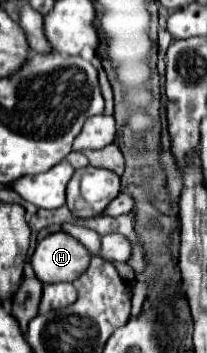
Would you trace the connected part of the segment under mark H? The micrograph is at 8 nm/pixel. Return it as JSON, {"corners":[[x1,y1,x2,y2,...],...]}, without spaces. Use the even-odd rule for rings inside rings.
{"corners":[[68,233,44,237,32,255,32,267,42,283,76,281,88,267,90,251]]}

